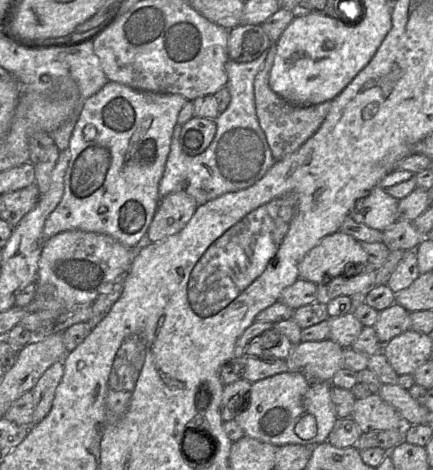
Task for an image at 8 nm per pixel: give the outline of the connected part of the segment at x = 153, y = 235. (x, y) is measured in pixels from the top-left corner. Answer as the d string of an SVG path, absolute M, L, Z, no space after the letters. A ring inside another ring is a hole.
M178 191L163 196L146 232L147 242L155 242L181 231L198 207L190 194Z

